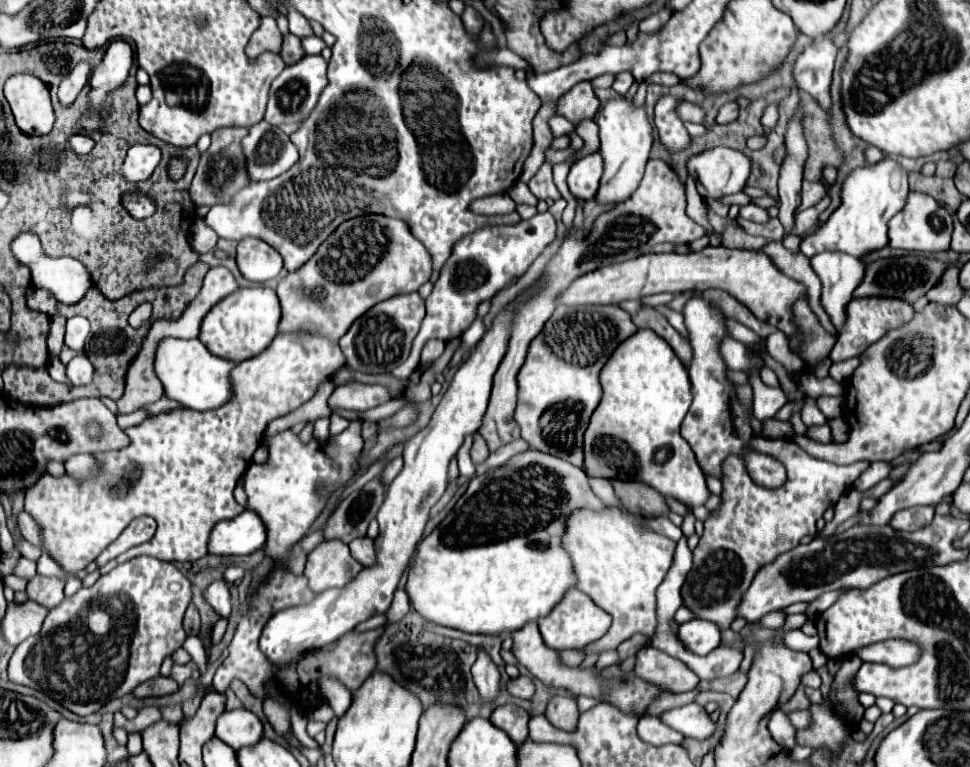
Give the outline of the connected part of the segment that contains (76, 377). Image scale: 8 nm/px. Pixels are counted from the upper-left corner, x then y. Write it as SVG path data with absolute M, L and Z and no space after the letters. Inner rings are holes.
M78 354L78 356L74 356L74 358L66 364L66 378L68 378L74 386L90 384L92 372L94 372L94 368L90 366L90 360L86 358L86 354Z

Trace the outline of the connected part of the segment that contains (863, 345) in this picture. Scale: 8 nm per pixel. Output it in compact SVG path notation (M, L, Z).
M856 298L848 304L846 312L848 312L846 324L838 336L836 346L830 352L830 358L834 362L840 362L846 358L852 358L852 356L860 356L870 344L874 344L878 338L882 338L888 330L898 328L902 322L908 322L914 316L912 304L906 300L900 300L900 298L866 298L866 300Z

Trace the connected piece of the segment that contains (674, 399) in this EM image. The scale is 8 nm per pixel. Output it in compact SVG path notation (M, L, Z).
M642 328L626 338L600 372L604 394L584 436L586 474L594 478L638 480L662 496L678 498L686 506L704 504L710 492L696 458L674 456L672 448L676 446L670 444L692 402L688 382L684 364L656 332Z

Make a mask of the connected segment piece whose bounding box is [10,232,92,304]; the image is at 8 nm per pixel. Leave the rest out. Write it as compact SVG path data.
M22 232L18 234L18 238L14 238L14 242L10 244L12 248L12 254L14 258L24 264L26 268L30 268L30 276L32 276L32 284L38 286L38 288L46 288L50 290L60 302L64 304L74 304L78 302L88 286L92 284L90 280L90 274L86 270L86 266L74 258L52 258L48 256L44 250L42 250L42 244L40 244L40 238L36 234L30 234L30 232Z

